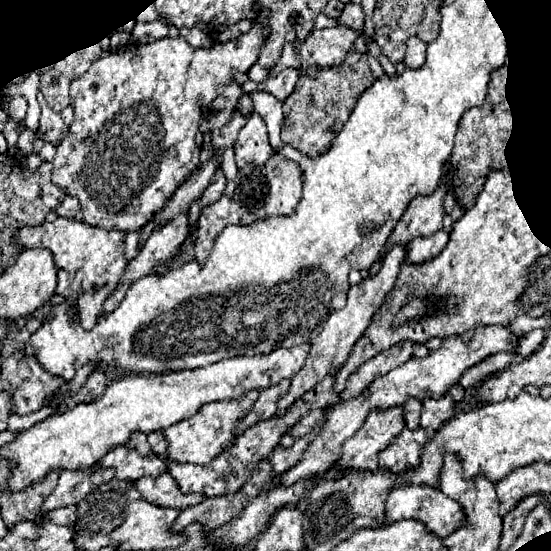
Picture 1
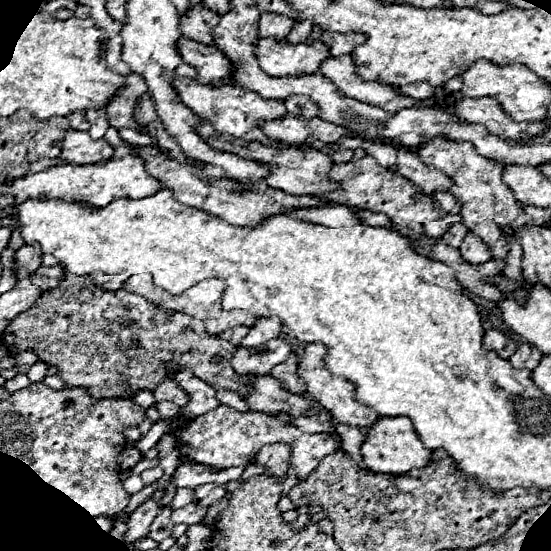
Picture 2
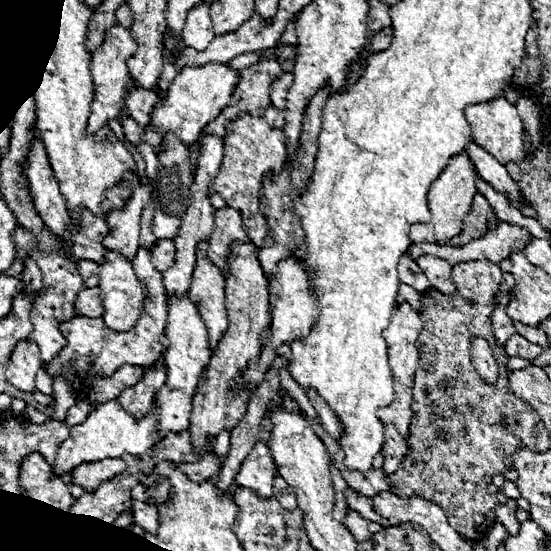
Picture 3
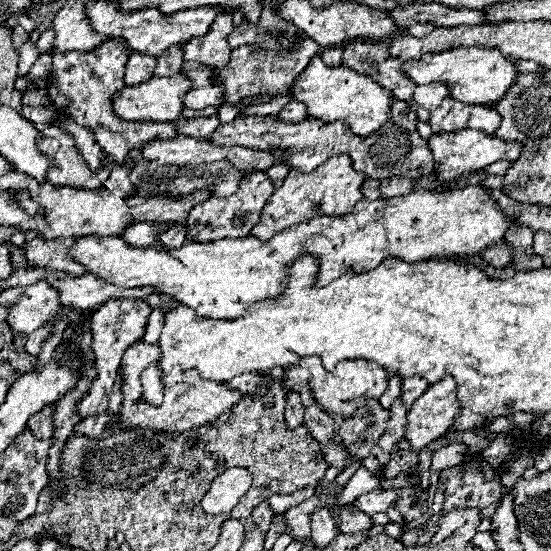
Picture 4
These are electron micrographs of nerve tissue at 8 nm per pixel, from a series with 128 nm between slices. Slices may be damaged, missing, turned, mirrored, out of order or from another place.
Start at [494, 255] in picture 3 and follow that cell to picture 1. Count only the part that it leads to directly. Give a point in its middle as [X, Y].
[52, 128]

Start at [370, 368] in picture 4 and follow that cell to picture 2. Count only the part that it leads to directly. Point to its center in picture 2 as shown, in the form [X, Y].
[335, 395]

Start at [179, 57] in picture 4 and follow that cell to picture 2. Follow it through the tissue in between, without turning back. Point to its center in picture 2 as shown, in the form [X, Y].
[300, 32]

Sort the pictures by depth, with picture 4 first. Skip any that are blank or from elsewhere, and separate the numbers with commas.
4, 3, 2, 1

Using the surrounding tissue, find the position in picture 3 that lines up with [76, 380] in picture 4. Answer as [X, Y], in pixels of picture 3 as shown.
[336, 471]

